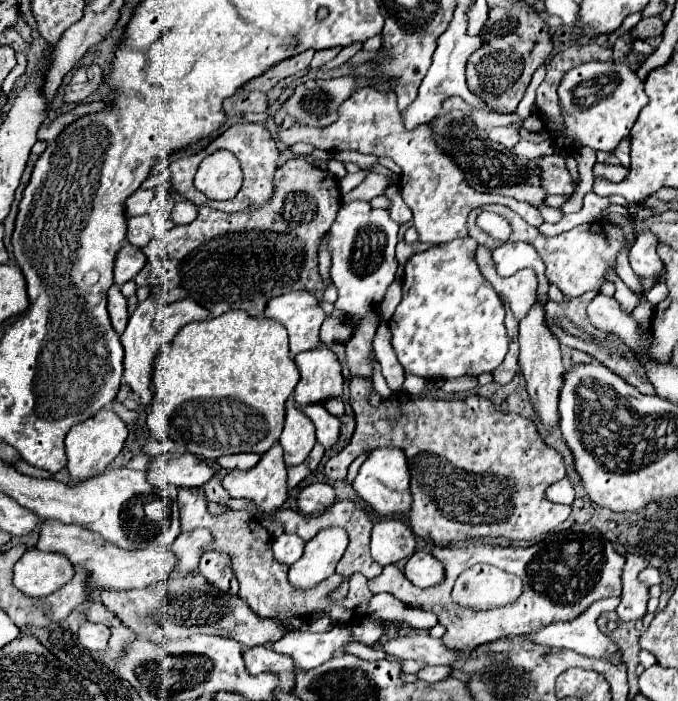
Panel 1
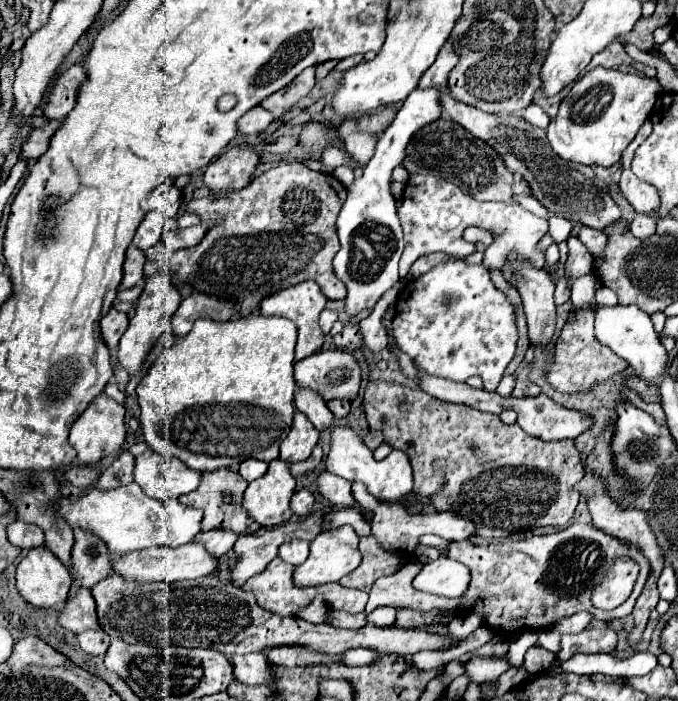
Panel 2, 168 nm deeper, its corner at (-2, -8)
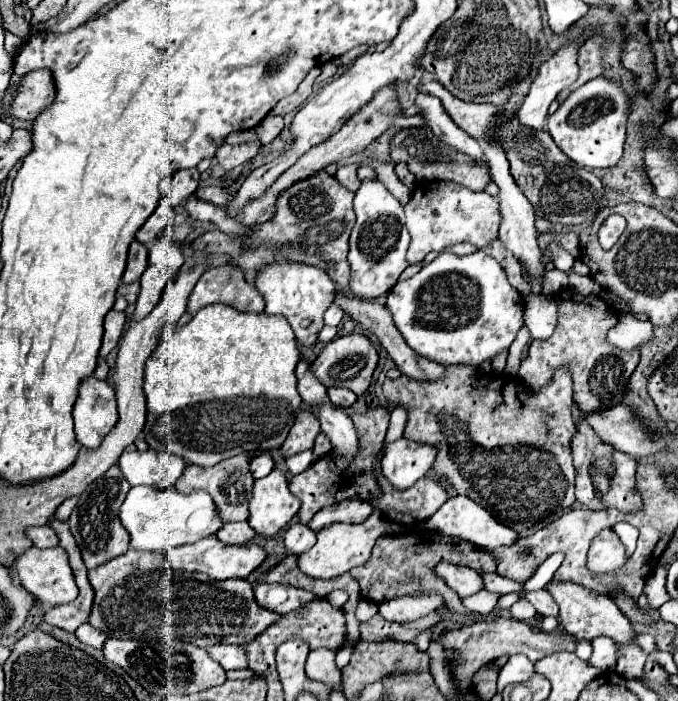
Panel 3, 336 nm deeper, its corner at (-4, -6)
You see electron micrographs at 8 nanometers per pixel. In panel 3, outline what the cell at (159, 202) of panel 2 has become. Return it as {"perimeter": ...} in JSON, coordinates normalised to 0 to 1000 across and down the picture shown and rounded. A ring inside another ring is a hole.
{"perimeter":[[[274,240],[274,243],[263,243],[254,251],[254,268],[248,277],[248,285],[254,294],[263,294],[265,288],[271,288],[277,280],[286,277],[286,271],[292,268],[295,260],[295,245],[292,240]]]}

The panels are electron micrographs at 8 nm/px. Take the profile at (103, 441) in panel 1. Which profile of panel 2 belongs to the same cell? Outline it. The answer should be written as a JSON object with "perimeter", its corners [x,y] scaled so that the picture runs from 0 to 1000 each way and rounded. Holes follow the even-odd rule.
{"perimeter":[[[145,565],[136,571],[136,576],[127,582],[127,588],[109,602],[103,622],[100,622],[103,636],[109,636],[115,645],[115,662],[136,665],[136,662],[145,662],[147,656],[153,656],[159,648],[168,648],[177,642],[177,636],[186,628],[183,593],[186,593],[183,579],[171,576],[165,568]]]}

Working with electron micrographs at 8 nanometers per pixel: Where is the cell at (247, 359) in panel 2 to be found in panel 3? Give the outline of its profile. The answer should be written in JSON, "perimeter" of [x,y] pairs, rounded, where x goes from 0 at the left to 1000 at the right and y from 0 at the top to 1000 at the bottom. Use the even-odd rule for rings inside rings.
{"perimeter":[[[310,434],[304,439],[298,439],[295,445],[289,445],[283,451],[280,459],[274,459],[271,465],[265,465],[263,471],[254,468],[254,462],[245,462],[239,468],[239,476],[233,479],[233,491],[227,496],[227,502],[221,505],[221,511],[215,514],[215,525],[212,525],[212,562],[215,562],[215,579],[218,579],[218,591],[215,591],[215,611],[209,616],[209,625],[218,631],[221,639],[236,642],[236,645],[251,645],[260,650],[268,650],[274,659],[289,662],[289,665],[316,665],[339,650],[348,650],[354,645],[369,645],[372,650],[381,645],[404,645],[416,636],[416,631],[422,628],[431,605],[434,605],[434,593],[440,591],[440,579],[445,576],[445,568],[440,565],[437,556],[437,534],[434,525],[442,514],[442,502],[437,494],[437,482],[431,468],[422,462],[422,456],[416,456],[416,451],[395,451],[395,448],[369,448],[369,445],[354,445],[336,434]]]}

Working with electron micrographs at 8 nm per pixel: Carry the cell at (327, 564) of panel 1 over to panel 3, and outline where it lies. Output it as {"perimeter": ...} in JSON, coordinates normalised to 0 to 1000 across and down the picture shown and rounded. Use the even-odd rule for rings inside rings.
{"perimeter":[[[552,728],[552,736],[534,748],[487,748],[469,759],[469,773],[454,787],[440,793],[440,810],[460,825],[493,825],[499,819],[510,819],[516,810],[537,805],[546,796],[549,779],[560,765],[584,762],[587,753],[590,750],[569,745],[558,728]]]}

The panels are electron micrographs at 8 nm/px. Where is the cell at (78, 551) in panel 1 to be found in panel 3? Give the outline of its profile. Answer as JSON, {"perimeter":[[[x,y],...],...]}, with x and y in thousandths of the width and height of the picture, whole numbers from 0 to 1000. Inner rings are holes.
{"perimeter":[[[319,765],[298,767],[286,776],[263,779],[248,787],[248,802],[263,810],[263,813],[277,813],[277,816],[301,816],[313,822],[316,827],[333,827],[333,825],[357,825],[363,827],[392,796],[392,785],[386,779],[378,779],[375,773],[357,776],[357,779],[339,779],[324,773]]]}

